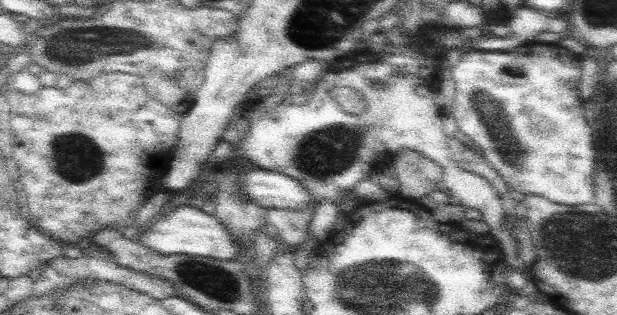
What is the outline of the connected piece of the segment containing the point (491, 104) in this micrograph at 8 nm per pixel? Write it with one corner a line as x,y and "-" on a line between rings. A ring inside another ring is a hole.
524,44
512,52
504,51
464,51
458,64
451,68
448,76
455,81
455,97
451,115
457,120
459,130
468,136
482,151
485,161
502,176
502,179
512,188
526,195
538,195
547,197
548,200
574,207
582,204
594,203
596,190
594,188
594,176
596,176
596,150
594,150
594,134
592,126
584,119
583,101
579,91
579,78
582,74
583,59
580,56
566,50
560,44

